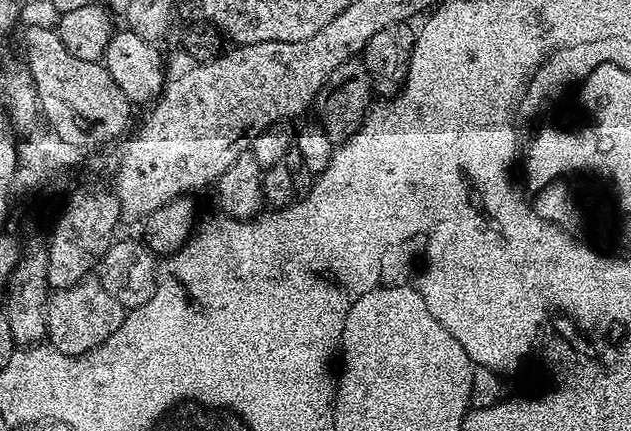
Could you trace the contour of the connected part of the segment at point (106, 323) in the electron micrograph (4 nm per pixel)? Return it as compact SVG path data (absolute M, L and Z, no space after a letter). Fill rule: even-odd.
M91 279L73 289L61 289L51 294L47 336L52 349L65 354L68 359L79 359L99 346L107 344L118 329L122 329L125 310L117 299L105 291L98 280Z

